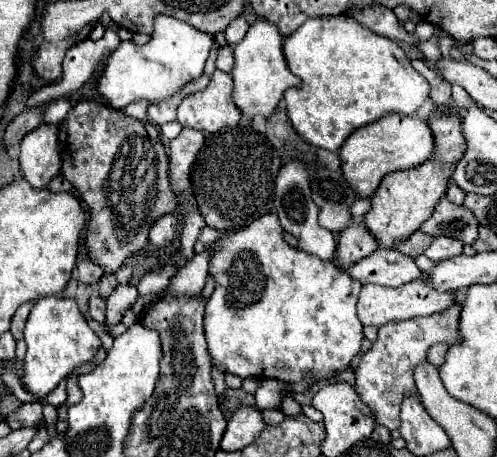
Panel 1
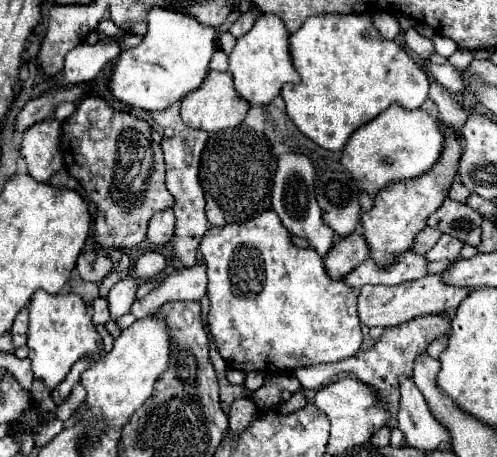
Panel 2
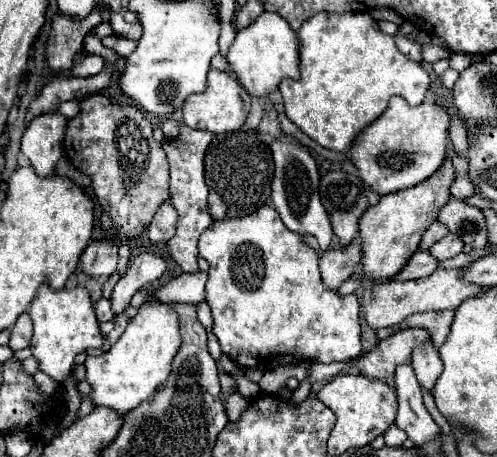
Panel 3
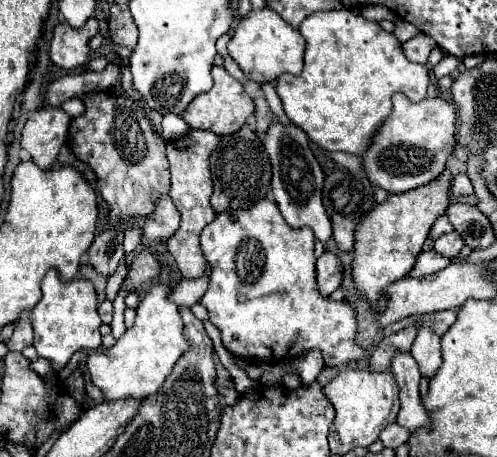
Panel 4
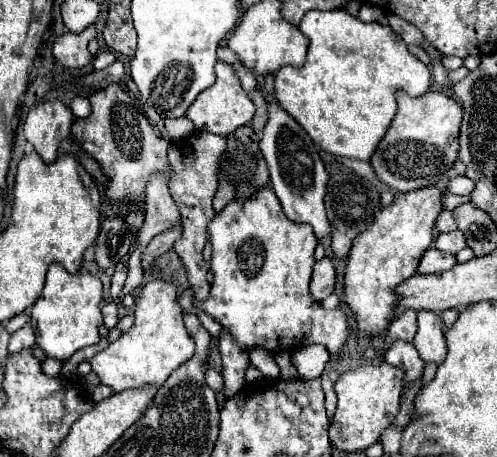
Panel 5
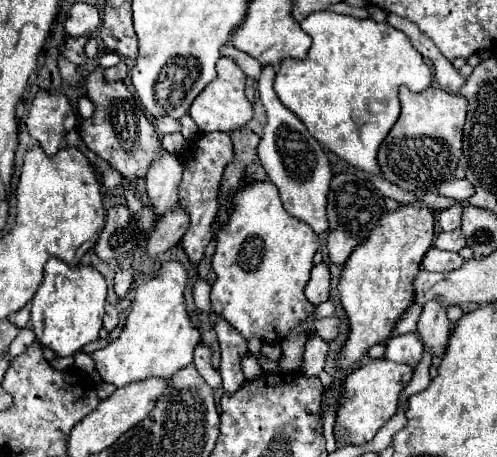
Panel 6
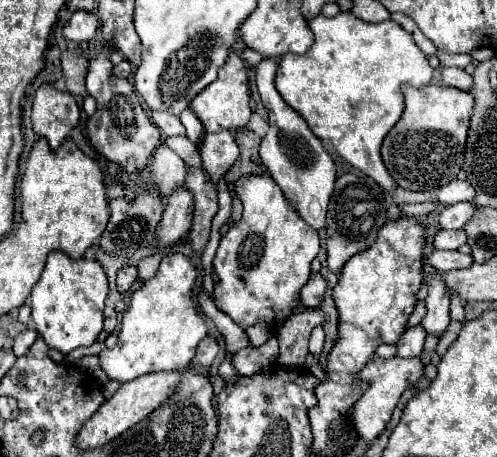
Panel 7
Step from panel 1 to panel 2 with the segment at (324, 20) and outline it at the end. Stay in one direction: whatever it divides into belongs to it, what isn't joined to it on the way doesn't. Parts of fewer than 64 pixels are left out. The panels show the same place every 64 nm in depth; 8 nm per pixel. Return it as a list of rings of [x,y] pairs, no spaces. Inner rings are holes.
[[[320,14],[308,18],[298,32],[290,36],[290,52],[294,68],[300,74],[300,84],[284,84],[282,98],[286,102],[286,114],[294,126],[314,140],[324,150],[342,150],[348,138],[366,122],[384,112],[390,104],[402,104],[404,108],[420,108],[428,98],[428,76],[394,40],[386,40],[376,32],[368,14]]]

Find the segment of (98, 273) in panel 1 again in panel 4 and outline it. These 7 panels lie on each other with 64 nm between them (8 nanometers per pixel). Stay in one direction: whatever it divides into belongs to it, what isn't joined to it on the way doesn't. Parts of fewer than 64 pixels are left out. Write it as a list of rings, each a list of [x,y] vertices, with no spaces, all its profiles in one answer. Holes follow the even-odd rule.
[[[104,230],[102,234],[96,236],[96,240],[92,242],[88,254],[90,254],[90,264],[104,276],[110,276],[118,264],[124,258],[124,232],[122,230]]]

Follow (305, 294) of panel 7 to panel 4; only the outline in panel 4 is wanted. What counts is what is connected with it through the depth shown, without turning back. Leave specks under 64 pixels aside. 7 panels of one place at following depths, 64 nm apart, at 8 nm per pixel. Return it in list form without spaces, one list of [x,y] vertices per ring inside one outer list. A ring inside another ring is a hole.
[[[324,252],[316,262],[316,284],[322,296],[330,296],[342,282],[342,262],[338,254]]]

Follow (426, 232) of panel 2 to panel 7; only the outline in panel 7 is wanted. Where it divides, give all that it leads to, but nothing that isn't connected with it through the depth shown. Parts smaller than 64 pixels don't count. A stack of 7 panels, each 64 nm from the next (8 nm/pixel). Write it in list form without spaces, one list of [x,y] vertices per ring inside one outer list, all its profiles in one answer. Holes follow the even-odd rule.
[[[458,202],[458,204],[452,204],[452,206],[446,206],[442,212],[440,212],[440,226],[442,228],[448,228],[448,230],[458,230],[462,228],[466,222],[470,222],[476,212],[480,208],[474,206],[472,202]]]

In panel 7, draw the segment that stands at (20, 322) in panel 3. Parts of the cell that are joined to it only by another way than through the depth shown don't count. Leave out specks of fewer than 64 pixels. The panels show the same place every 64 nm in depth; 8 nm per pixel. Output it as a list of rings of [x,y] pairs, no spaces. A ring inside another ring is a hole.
[[[24,330],[22,334],[18,334],[16,340],[14,340],[14,346],[12,346],[14,354],[16,354],[16,356],[24,356],[24,354],[30,350],[30,346],[34,344],[36,336],[38,336],[36,330]]]

